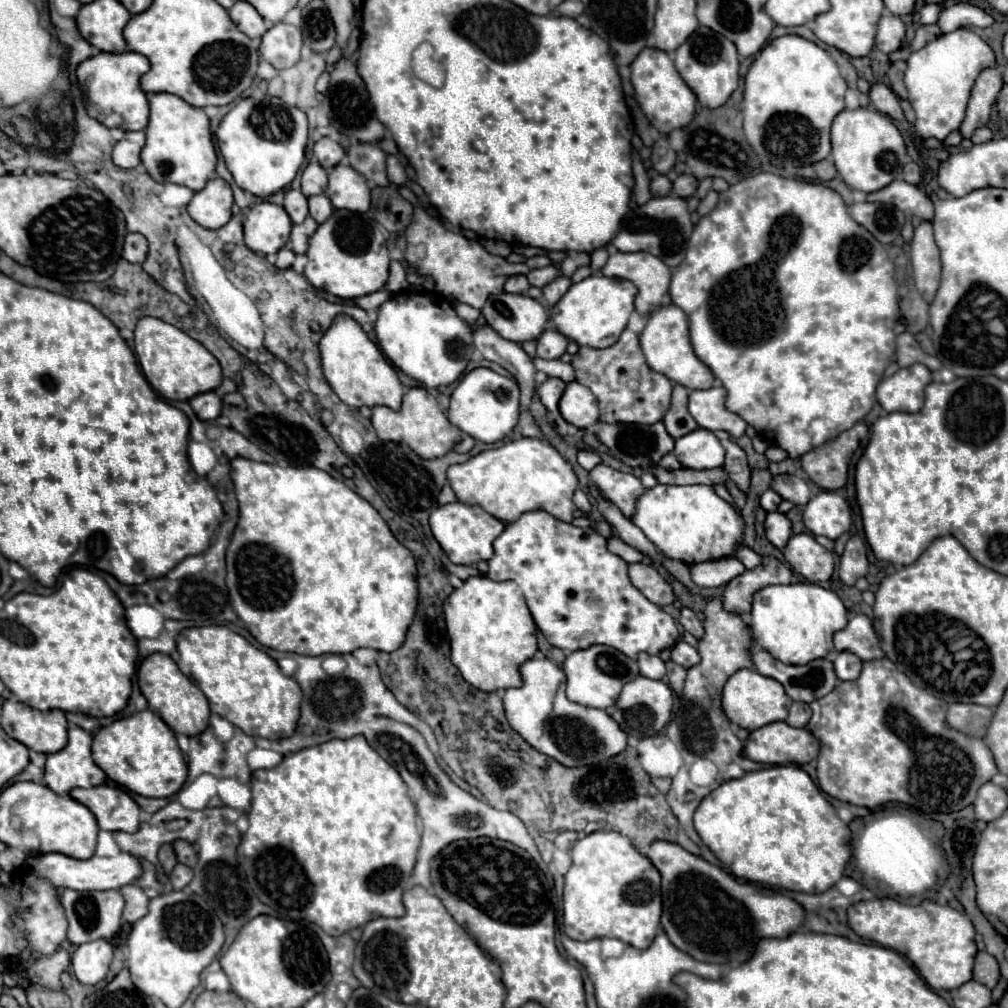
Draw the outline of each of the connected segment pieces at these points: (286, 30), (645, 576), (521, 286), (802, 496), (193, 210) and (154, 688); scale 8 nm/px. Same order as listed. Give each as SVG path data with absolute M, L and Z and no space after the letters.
M278 22L264 36L260 44L260 56L276 70L294 66L300 60L302 34L296 26Z
M630 564L632 584L654 604L666 606L674 602L672 586L662 578L662 574L650 564Z
M522 274L510 276L510 278L506 280L506 286L504 286L504 290L506 290L506 292L512 292L512 294L524 294L528 288L530 288L530 284L528 284L526 276L522 276Z
M788 474L774 476L772 478L772 490L776 490L784 500L788 500L796 506L806 506L806 502L810 500L810 488L798 476L788 476Z
M212 178L188 202L188 214L204 228L222 228L232 216L232 190L222 178Z
M154 652L146 656L138 666L138 686L148 700L148 706L162 716L162 720L174 730L182 732L186 736L196 736L202 730L206 730L206 722L210 718L210 708L206 702L206 696L198 686L180 672L176 662L168 654Z

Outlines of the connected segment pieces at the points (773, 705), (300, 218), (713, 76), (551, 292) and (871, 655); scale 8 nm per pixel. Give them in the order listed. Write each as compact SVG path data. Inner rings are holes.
M750 668L738 670L724 684L722 708L728 716L728 720L736 722L738 726L742 726L750 732L756 730L756 728L762 728L770 722L784 720L788 716L788 704L790 704L790 698L786 696L784 686L778 680L766 678L766 676L762 676L762 674L758 674L756 670L750 670Z
M290 188L286 192L286 198L284 198L284 210L288 212L288 216L290 216L290 220L294 224L304 222L304 218L308 216L308 200L306 200L306 196L300 190Z
M700 26L676 52L674 52L674 66L682 74L682 80L694 90L700 106L704 108L718 108L722 106L730 94L738 86L738 52L736 46L722 34Z
M560 274L558 278L554 278L554 282L546 284L542 290L544 290L544 296L546 296L548 304L554 306L566 294L566 290L570 288L570 284L572 284L572 280L568 276L564 276L564 274Z
M864 614L850 616L848 626L838 630L838 634L834 634L834 648L838 652L848 650L864 662L884 656L880 642L878 642L878 636L872 628L872 622Z

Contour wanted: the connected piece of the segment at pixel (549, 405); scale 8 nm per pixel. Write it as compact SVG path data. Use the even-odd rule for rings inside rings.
M548 378L546 382L540 384L538 396L540 396L542 404L546 406L546 416L560 416L558 400L560 400L564 388L566 388L566 382L560 378Z

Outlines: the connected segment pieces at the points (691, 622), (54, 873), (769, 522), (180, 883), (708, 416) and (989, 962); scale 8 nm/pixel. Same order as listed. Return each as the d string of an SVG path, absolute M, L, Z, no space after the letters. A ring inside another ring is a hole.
M680 608L680 624L692 636L696 636L696 638L704 636L704 626L702 626L702 622L696 618L696 614L690 608Z
M120 852L110 858L92 856L88 860L76 860L64 854L42 854L38 858L28 858L26 864L38 874L48 878L58 890L72 888L72 890L120 890L126 884L134 884L142 876L142 864L136 856L128 852Z
M770 512L766 516L766 536L776 548L784 548L792 536L790 520L780 512Z
M176 864L174 870L170 872L170 884L174 890L182 890L184 886L188 886L192 880L192 868L186 864Z
M720 386L708 390L692 390L688 410L700 428L706 430L724 430L730 436L738 438L746 430L746 422L738 414L730 412L726 406L726 390Z
M978 952L976 954L976 962L974 962L974 980L982 982L984 986L994 988L996 982L1000 980L1000 966L998 960L994 956L990 956L988 952Z

